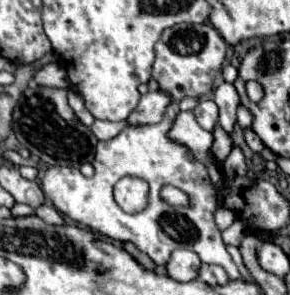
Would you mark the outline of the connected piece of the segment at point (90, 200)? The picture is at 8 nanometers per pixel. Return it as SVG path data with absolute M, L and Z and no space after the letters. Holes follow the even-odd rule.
M169 103L169 107L165 109L165 115L163 119L157 123L157 125L151 125L151 127L127 127L123 129L117 137L109 139L109 141L101 141L97 145L97 155L95 155L95 161L93 161L93 167L95 167L95 175L93 177L83 177L79 173L79 169L75 167L49 167L45 177L43 177L43 193L47 199L53 201L53 205L67 217L71 217L73 221L77 221L79 225L91 229L93 233L101 235L101 237L109 237L113 241L131 241L137 249L141 249L143 253L147 253L155 265L163 267L171 255L171 251L175 249L189 249L193 253L199 255L199 259L203 263L215 263L215 265L221 265L229 279L237 279L239 275L239 269L235 265L235 261L231 259L231 255L227 253L225 249L225 243L221 239L221 231L217 229L215 221L213 221L213 213L215 209L219 207L219 193L217 189L211 185L211 179L209 179L209 173L205 169L205 165L201 165L185 147L181 145L175 145L167 139L167 131L175 119L175 115L179 113L179 103ZM125 175L133 175L133 177L141 177L141 179L147 179L149 181L149 197L153 197L153 203L149 203L141 213L137 215L127 215L115 201L113 201L113 185L125 177ZM165 185L173 185L177 189L181 189L187 197L189 197L189 205L185 207L173 207L169 203L165 203L161 199L161 189Z

